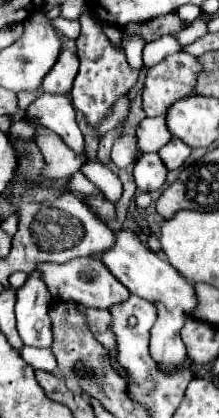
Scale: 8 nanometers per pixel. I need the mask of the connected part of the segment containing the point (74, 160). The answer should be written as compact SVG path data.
M45 129L45 131L35 131L35 133L37 133L35 143L41 149L43 159L45 159L45 167L41 171L41 177L45 183L69 179L87 161L87 153L73 151L53 131Z

